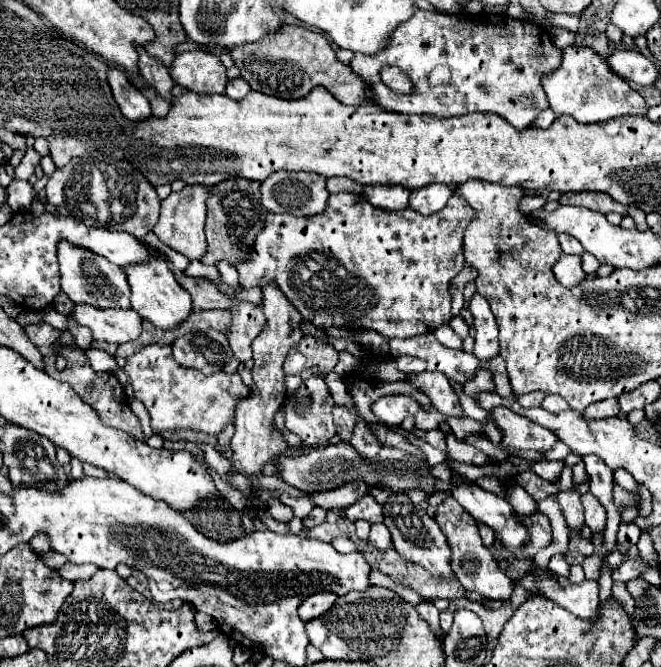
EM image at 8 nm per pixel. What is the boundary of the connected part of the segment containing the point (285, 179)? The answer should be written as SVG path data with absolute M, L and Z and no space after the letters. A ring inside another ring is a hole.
M280 171L262 181L262 205L272 213L310 217L328 207L326 177L306 171Z

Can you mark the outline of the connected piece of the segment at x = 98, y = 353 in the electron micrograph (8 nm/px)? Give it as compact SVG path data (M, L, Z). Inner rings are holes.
M82 349L82 351L88 357L94 371L106 371L106 373L116 373L118 371L116 359L110 353L106 353L104 349Z

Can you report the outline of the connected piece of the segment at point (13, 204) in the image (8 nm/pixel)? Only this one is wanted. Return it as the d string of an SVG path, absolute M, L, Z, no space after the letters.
M12 179L10 185L10 209L14 213L19 211L29 211L30 205L34 199L38 199L36 189L32 187L30 181L22 181L22 179Z

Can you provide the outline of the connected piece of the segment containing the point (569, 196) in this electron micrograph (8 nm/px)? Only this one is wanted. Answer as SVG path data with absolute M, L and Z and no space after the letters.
M564 193L560 197L562 205L578 205L578 207L586 207L586 209L594 209L598 213L610 213L616 211L620 215L626 215L628 207L614 201L610 195L606 193Z

